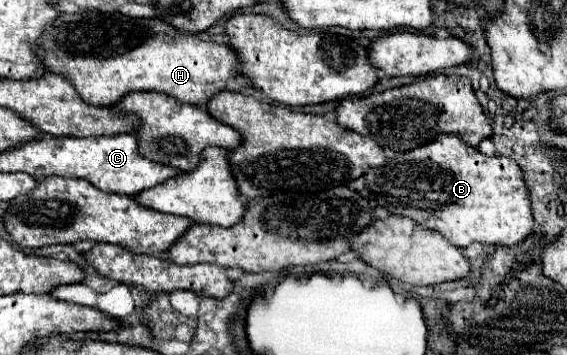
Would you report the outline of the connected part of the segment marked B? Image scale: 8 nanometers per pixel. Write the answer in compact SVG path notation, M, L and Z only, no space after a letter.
M439 136L427 146L387 160L383 168L369 170L365 178L367 188L375 194L377 204L385 206L391 214L409 216L423 228L441 232L455 246L467 248L473 242L513 246L523 242L535 226L527 184L523 184L523 172L515 160L505 156L485 156L477 148L459 140L459 136Z

